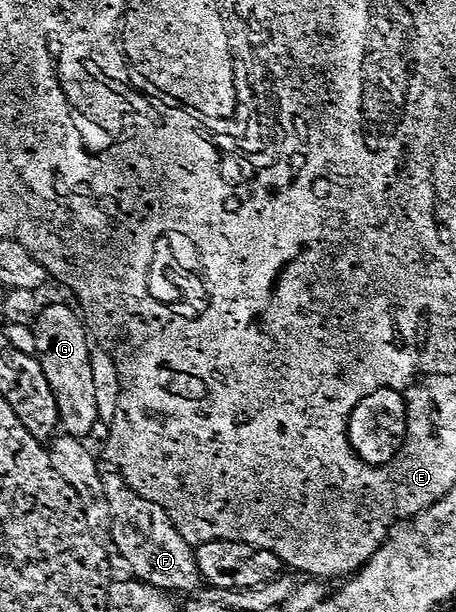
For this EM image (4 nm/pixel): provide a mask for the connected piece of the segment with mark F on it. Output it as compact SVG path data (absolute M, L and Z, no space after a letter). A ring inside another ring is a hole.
M117 470L102 471L103 494L107 494L107 503L111 506L113 534L111 544L117 547L119 555L130 568L132 579L160 588L162 592L193 592L202 587L203 579L197 565L197 553L194 545L183 538L180 530L171 522L167 510L155 502L140 496L125 481Z

